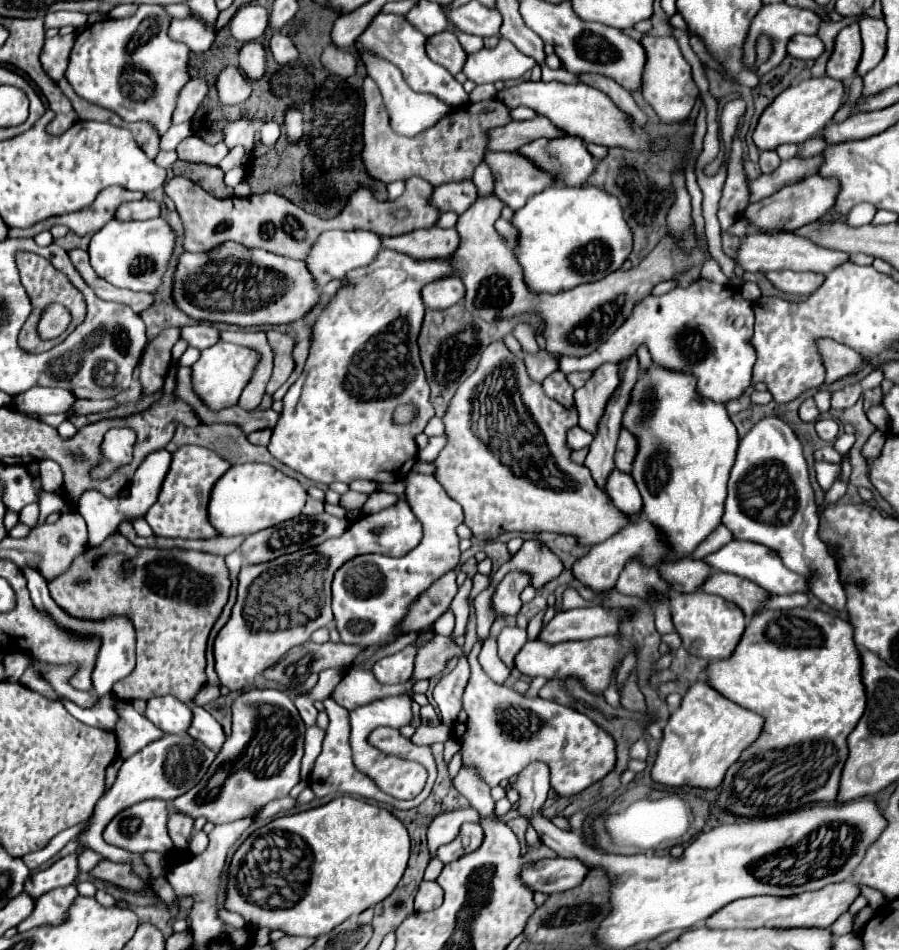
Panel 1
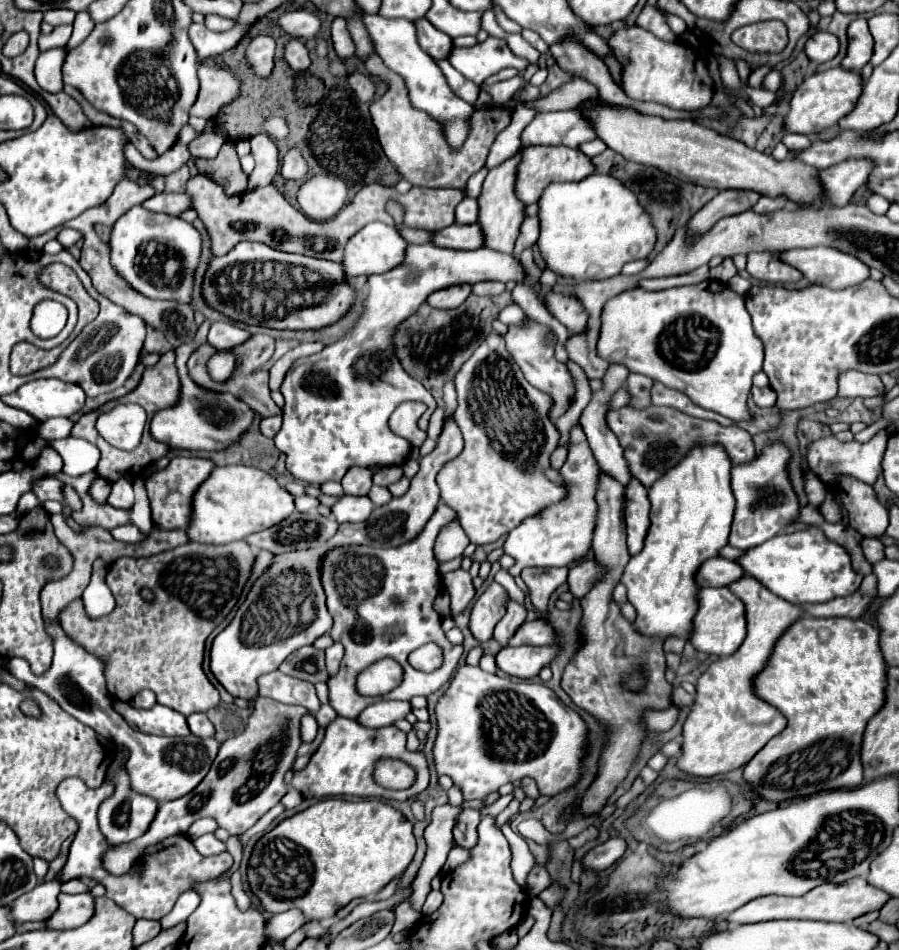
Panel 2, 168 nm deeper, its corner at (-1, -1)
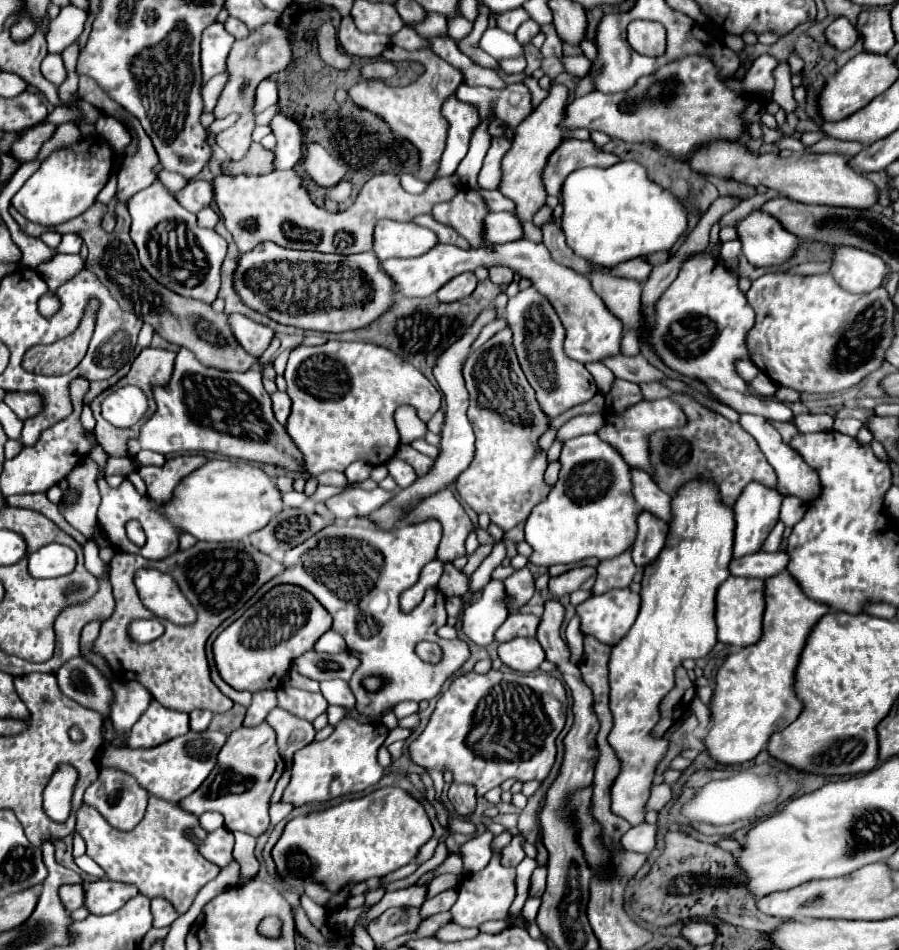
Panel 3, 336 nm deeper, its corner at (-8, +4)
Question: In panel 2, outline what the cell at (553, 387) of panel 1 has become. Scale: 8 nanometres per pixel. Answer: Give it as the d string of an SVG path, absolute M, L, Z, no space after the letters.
M580 424L572 426L570 430L570 450L564 466L560 468L564 482L568 486L568 496L552 504L548 510L538 514L536 518L526 518L520 526L516 526L506 542L504 542L504 554L510 554L516 564L508 570L510 576L520 576L520 572L528 566L538 566L538 568L548 568L548 566L568 566L576 560L580 560L592 542L592 530L594 530L594 520L596 520L596 480L600 474L600 466L596 464L586 436L580 428Z

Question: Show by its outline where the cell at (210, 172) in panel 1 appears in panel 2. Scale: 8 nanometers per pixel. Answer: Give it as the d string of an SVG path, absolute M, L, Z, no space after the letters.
M226 142L216 158L212 158L212 160L196 158L194 164L200 174L212 178L214 182L220 182L224 186L226 194L242 194L244 192L246 174L240 170L240 160L236 156L234 144Z

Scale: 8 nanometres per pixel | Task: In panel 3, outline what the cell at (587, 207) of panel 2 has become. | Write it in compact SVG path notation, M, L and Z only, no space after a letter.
M619 161L607 169L577 169L567 177L561 199L565 207L561 229L567 245L579 257L603 267L615 267L645 253L671 249L687 229L687 209L667 189L655 185L637 161Z

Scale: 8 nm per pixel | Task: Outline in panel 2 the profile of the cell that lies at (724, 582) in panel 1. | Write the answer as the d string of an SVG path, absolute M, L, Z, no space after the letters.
M742 576L728 588L746 606L748 634L732 656L710 664L696 682L696 698L682 726L682 754L676 764L678 770L690 776L710 778L748 764L750 758L786 726L786 718L776 708L754 696L752 678L766 666L774 642L802 610L772 594L752 576Z

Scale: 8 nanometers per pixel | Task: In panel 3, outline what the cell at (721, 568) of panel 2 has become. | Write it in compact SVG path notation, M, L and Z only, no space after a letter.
M757 551L757 553L745 555L741 559L733 559L731 561L731 575L769 579L769 577L775 577L781 571L785 571L787 565L789 565L787 551L775 551L775 553Z

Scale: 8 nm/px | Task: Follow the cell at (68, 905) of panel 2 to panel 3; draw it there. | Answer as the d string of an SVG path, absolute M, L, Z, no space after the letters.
M99 879L95 883L85 885L85 907L93 915L115 913L125 901L133 899L139 891L133 885L121 885L109 879Z

